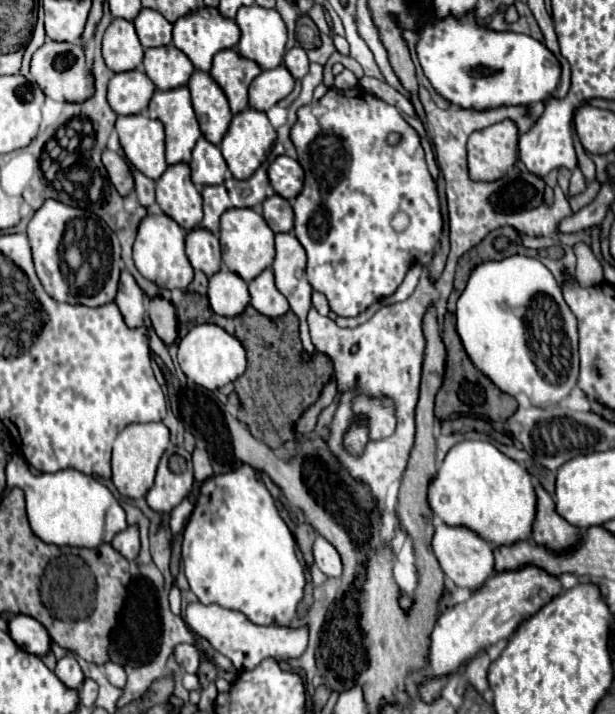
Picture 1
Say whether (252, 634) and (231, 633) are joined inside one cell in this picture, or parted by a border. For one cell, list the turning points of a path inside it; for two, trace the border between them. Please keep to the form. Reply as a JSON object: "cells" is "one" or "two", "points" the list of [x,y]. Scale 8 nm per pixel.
{"cells":"one","points":[[242,632]]}

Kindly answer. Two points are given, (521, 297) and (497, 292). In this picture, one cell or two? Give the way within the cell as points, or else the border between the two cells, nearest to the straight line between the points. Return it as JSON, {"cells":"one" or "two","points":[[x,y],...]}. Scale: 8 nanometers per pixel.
{"cells":"one","points":[[509,286]]}

